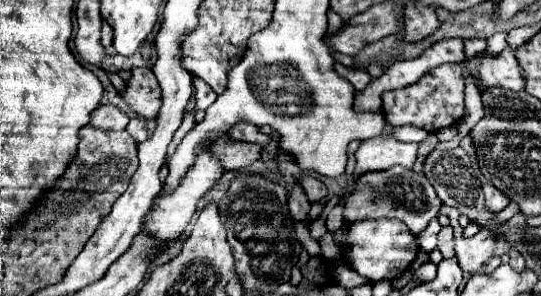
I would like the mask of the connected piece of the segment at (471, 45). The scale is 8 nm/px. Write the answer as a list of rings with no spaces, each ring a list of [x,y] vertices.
[[[466,39],[466,41],[464,41],[466,59],[474,59],[480,51],[484,51],[484,45],[486,45],[484,39]]]

